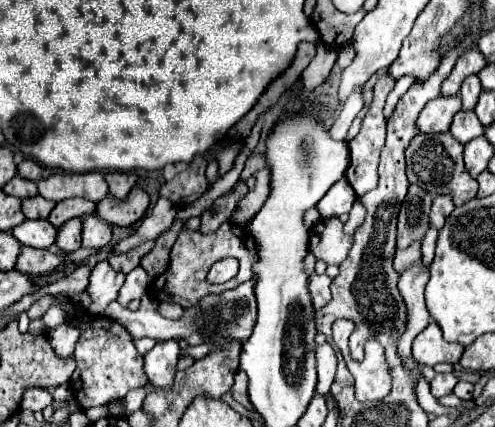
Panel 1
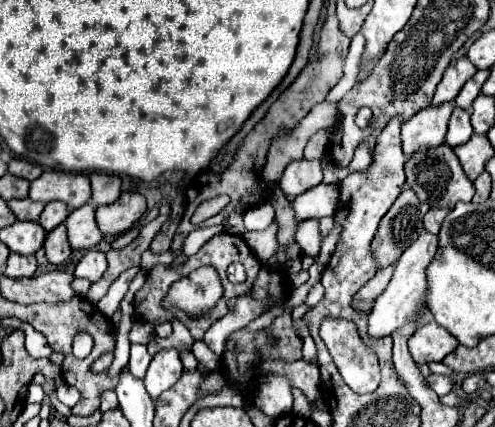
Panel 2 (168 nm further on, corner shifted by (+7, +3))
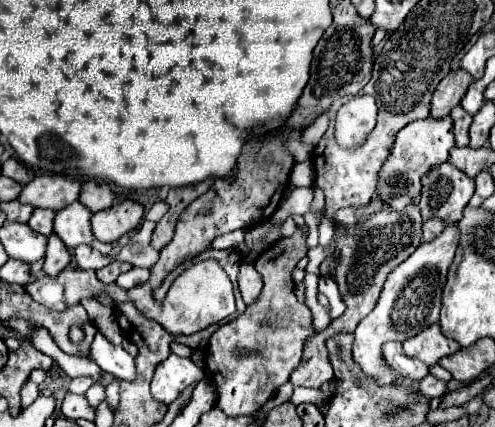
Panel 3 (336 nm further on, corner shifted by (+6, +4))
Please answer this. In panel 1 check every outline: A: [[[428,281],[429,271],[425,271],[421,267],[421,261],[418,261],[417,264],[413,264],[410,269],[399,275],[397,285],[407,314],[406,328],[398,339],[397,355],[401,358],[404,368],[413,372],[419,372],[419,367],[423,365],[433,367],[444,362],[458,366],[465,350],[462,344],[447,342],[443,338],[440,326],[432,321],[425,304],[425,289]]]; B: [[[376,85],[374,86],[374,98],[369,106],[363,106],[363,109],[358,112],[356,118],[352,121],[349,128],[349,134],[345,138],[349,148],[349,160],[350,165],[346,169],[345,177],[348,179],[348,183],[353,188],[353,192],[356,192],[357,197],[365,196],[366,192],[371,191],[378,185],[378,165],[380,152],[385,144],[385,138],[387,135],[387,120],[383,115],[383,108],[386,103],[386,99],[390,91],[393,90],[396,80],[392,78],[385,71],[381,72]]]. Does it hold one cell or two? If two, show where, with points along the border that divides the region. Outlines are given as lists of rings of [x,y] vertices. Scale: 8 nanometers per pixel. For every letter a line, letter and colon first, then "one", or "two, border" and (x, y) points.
A: two, border (431, 320), (413, 339), (411, 345), (412, 357), (419, 366)
B: two, border (369, 106), (361, 118), (359, 130), (347, 142)

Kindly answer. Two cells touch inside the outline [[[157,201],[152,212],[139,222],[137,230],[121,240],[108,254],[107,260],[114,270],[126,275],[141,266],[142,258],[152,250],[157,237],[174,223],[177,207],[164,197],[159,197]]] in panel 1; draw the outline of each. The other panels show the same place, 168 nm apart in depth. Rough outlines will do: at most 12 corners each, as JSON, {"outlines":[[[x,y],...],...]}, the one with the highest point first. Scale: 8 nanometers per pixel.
{"outlines":[[[159,197],[137,230],[112,248],[128,252],[157,239],[175,221],[177,207]],[[150,239],[132,250],[108,254],[114,270],[128,274],[141,266],[141,260],[152,250],[156,239]]]}

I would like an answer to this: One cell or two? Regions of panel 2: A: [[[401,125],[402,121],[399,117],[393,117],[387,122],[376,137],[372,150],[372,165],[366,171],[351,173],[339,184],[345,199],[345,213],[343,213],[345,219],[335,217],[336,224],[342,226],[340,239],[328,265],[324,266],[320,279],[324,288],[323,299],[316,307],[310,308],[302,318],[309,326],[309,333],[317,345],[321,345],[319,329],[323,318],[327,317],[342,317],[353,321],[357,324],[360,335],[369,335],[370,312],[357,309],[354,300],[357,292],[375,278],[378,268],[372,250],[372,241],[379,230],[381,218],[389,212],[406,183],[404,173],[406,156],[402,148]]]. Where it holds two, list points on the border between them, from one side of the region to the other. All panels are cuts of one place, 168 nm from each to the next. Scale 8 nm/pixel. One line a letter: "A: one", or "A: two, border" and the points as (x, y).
A: one

